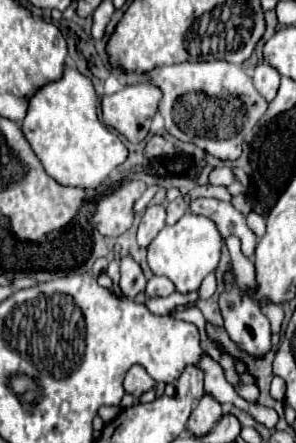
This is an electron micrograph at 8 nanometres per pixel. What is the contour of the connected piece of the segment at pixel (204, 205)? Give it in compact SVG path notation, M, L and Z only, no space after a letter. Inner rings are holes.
M203 197L203 199L191 201L189 211L195 213L195 215L205 215L207 219L211 219L217 225L219 233L223 233L223 235L237 235L241 239L243 255L253 257L255 245L257 245L257 237L247 227L245 217L231 203Z

